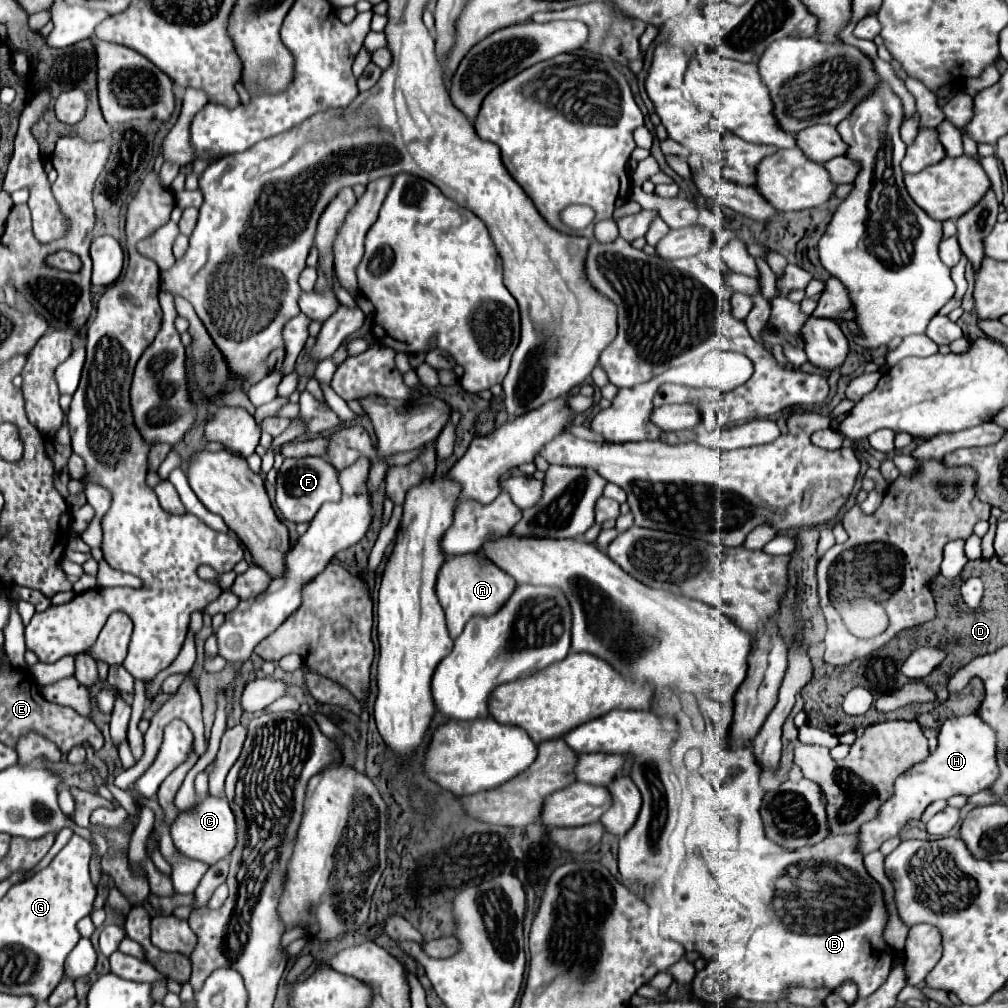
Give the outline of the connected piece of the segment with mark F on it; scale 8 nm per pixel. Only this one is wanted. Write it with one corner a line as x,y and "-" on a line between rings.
287,458
279,468
277,508
287,520
295,524
311,522
317,510
325,502
339,498
341,498
341,488
337,480
337,470
325,458

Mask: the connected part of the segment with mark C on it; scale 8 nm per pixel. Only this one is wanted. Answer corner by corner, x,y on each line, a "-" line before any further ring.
207,796
201,798
191,810
179,812
169,826
169,832
179,854
193,860
201,860
205,864
215,864
215,860
229,858
231,848
235,846
235,816
225,800

